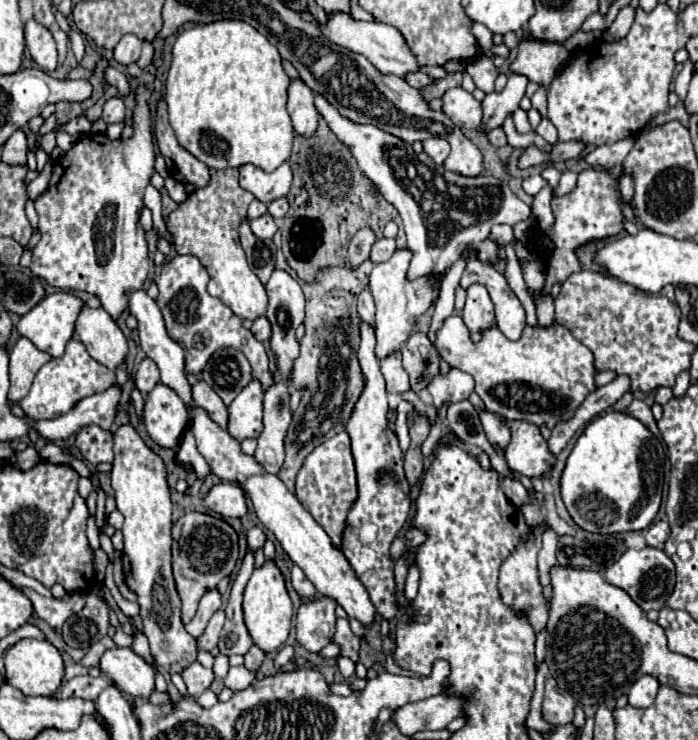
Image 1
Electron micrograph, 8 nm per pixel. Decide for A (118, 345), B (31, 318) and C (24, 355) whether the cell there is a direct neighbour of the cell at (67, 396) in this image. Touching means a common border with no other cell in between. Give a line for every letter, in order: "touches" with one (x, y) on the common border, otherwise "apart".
A: touches (91, 356)
B: touches (64, 349)
C: touches (33, 380)

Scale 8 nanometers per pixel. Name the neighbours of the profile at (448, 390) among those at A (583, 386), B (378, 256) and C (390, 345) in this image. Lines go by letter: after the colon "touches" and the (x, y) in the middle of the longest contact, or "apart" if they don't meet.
A: touches (466, 372)
B: apart
C: apart

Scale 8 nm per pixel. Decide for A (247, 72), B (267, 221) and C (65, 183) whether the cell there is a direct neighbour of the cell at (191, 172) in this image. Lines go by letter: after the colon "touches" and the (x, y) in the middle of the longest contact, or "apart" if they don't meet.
A: touches (178, 141)
B: apart
C: touches (153, 137)

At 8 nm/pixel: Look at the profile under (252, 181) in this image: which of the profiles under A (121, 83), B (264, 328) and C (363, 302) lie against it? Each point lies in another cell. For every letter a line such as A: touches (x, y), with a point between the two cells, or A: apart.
A: apart
B: apart
C: apart

